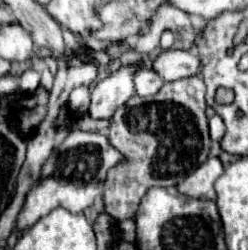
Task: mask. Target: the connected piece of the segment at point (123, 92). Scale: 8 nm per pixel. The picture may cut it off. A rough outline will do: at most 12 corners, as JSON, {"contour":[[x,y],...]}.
{"contour":[[138,65],[120,67],[92,87],[88,115],[110,119],[134,95]]}

